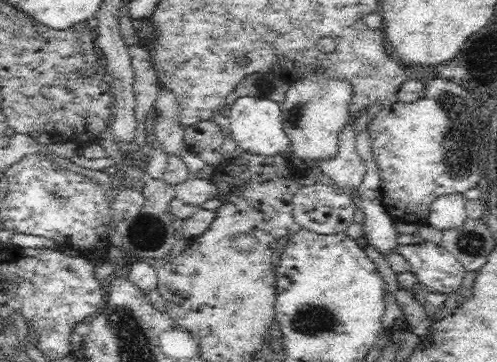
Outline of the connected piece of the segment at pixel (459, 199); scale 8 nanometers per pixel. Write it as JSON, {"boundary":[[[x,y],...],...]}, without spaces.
{"boundary":[[[460,193],[440,195],[430,205],[429,225],[440,230],[462,228],[467,221],[466,198]]]}

